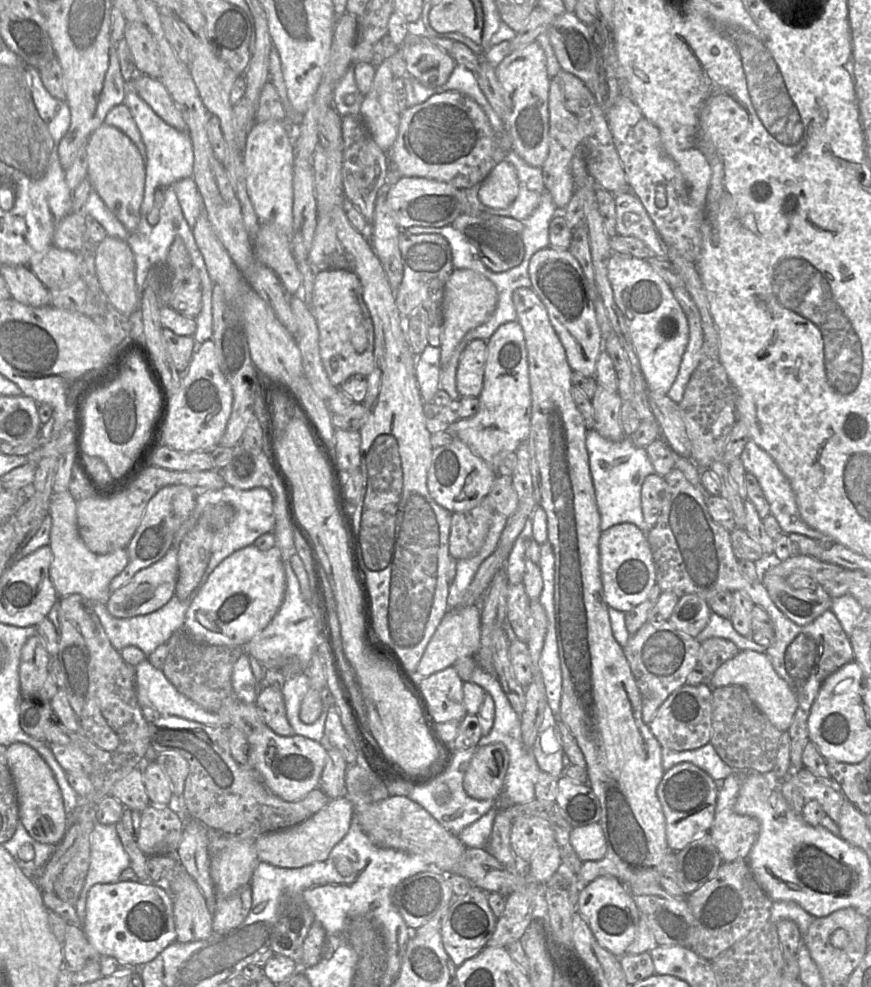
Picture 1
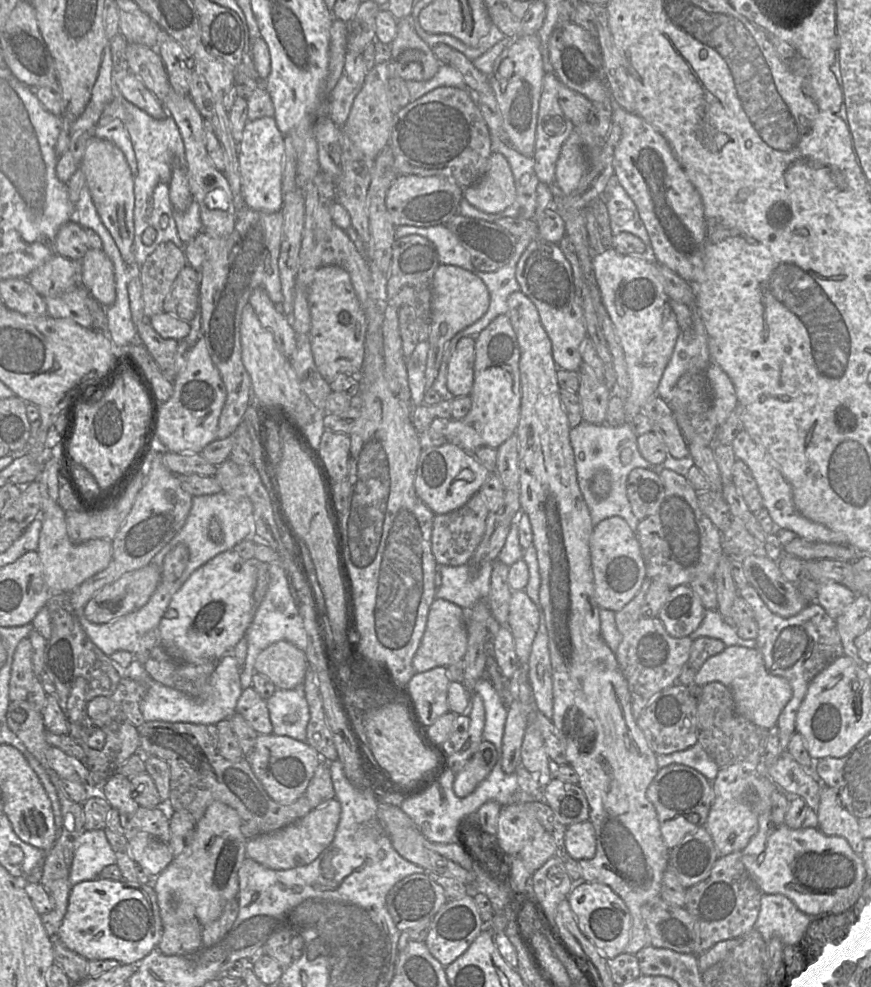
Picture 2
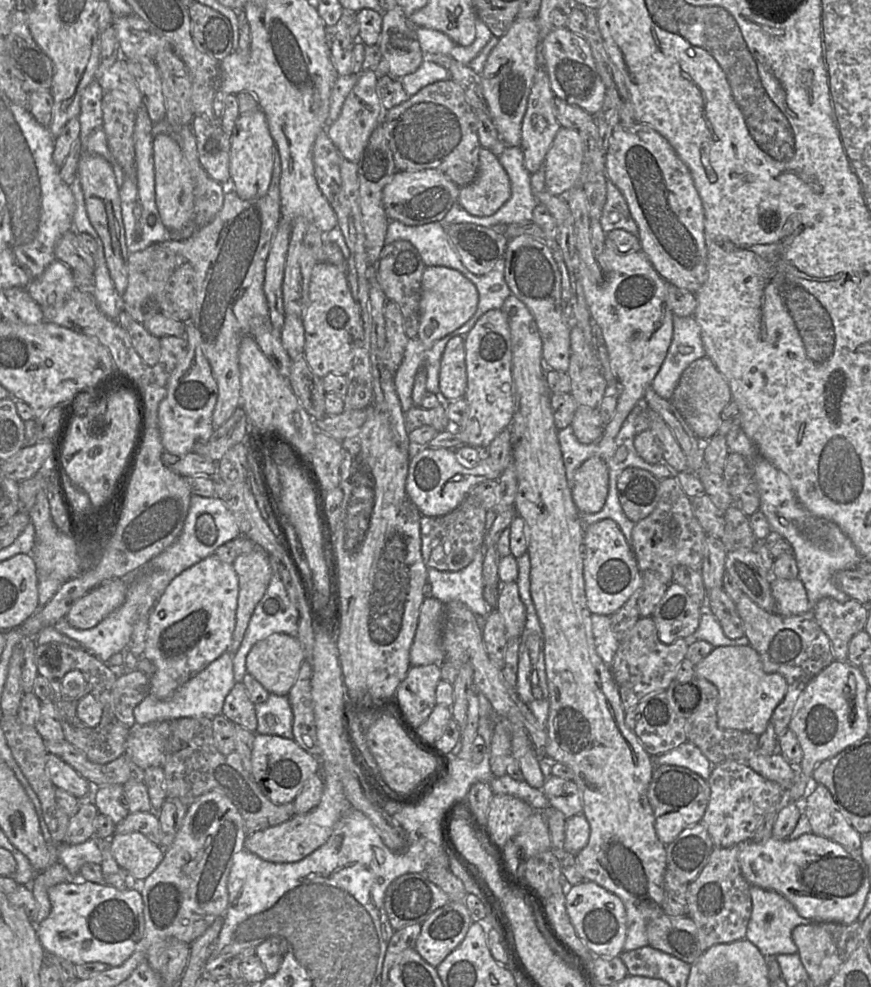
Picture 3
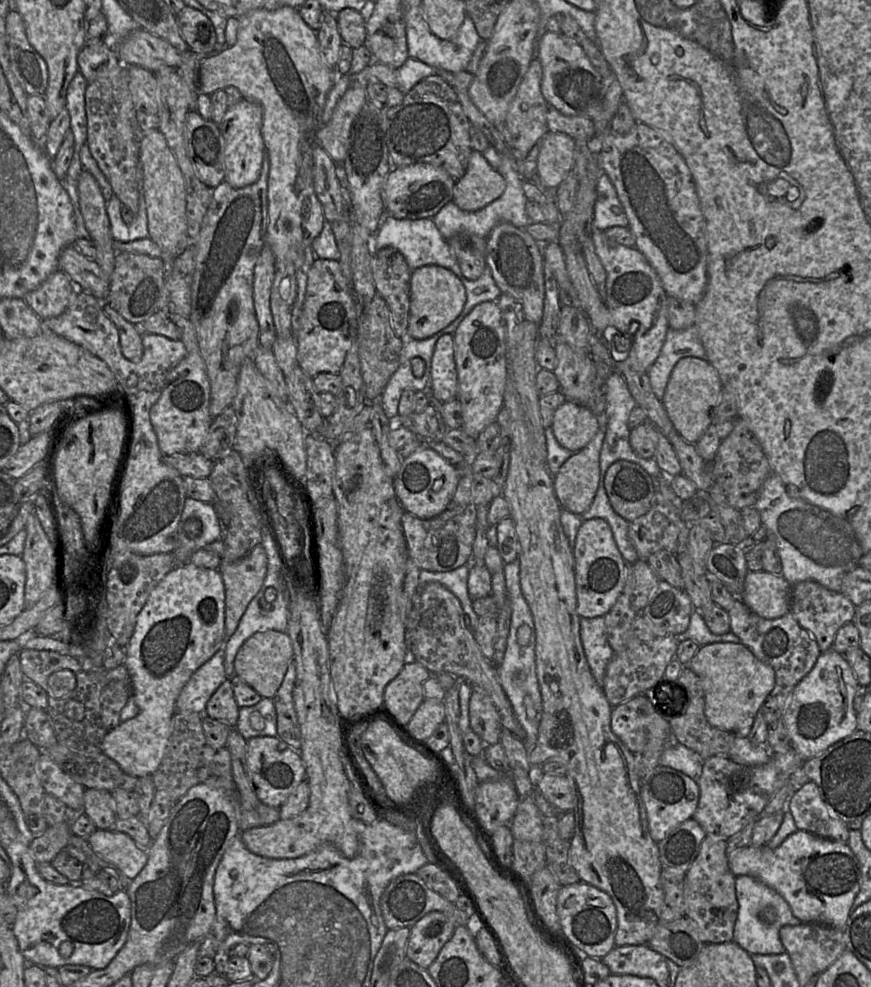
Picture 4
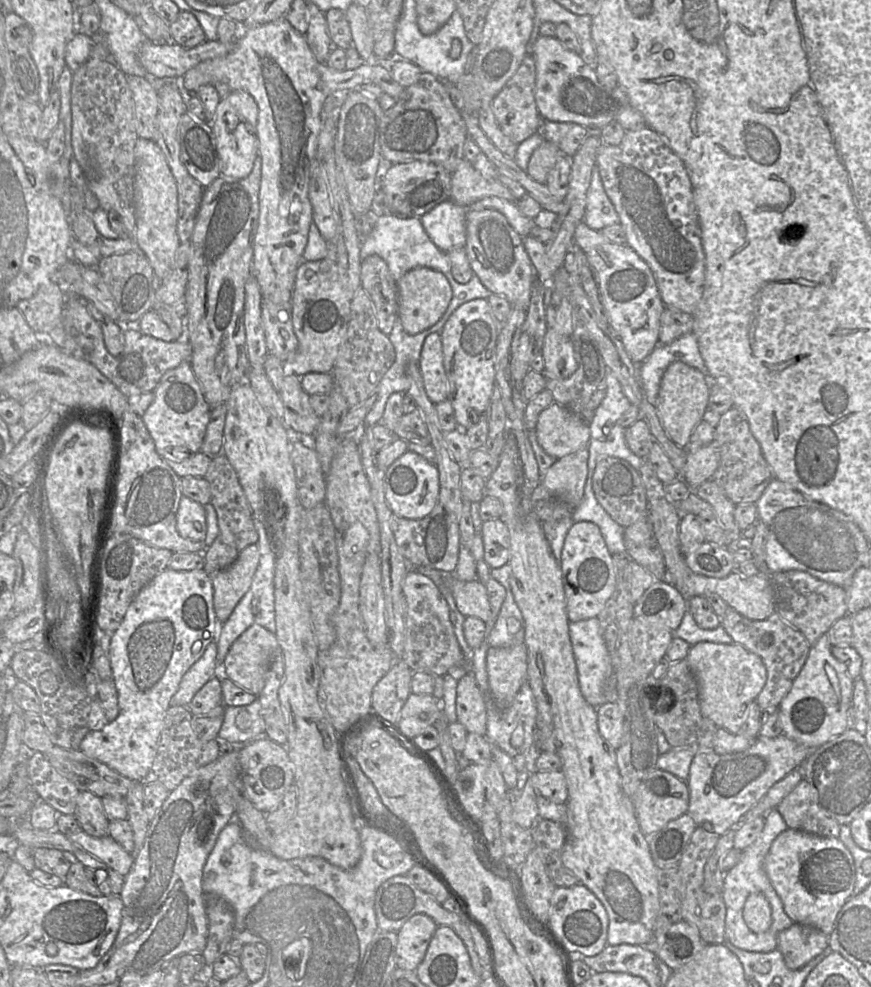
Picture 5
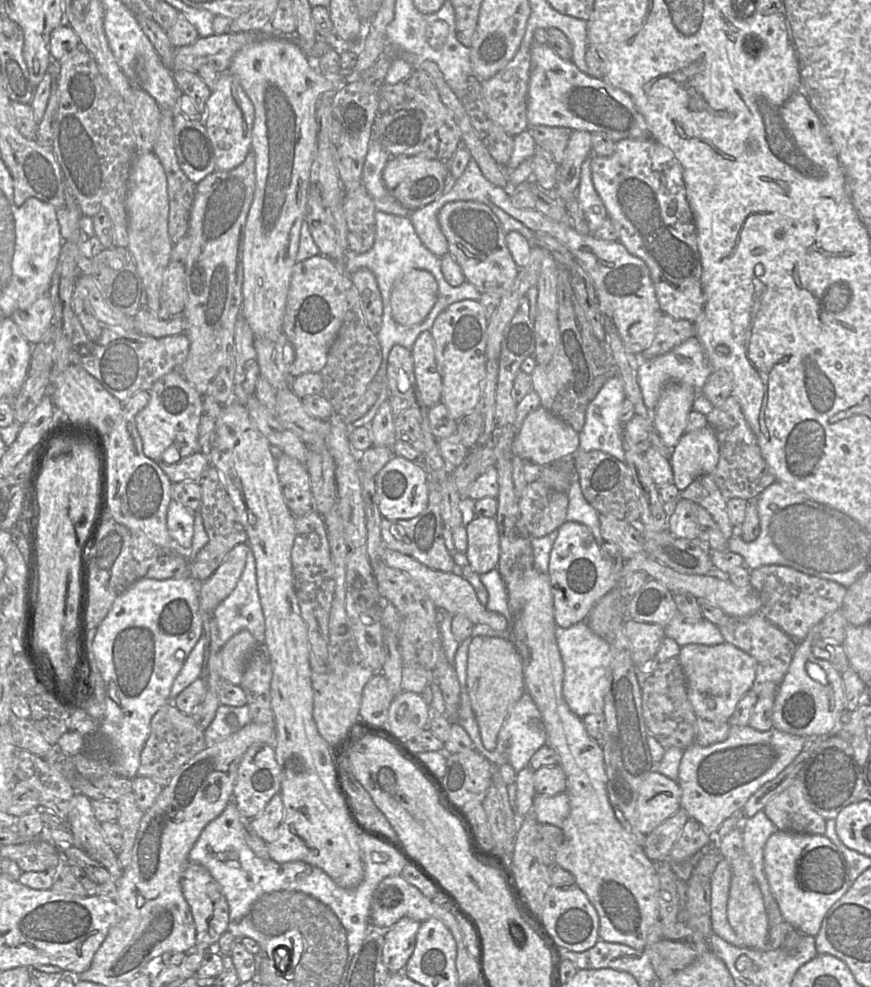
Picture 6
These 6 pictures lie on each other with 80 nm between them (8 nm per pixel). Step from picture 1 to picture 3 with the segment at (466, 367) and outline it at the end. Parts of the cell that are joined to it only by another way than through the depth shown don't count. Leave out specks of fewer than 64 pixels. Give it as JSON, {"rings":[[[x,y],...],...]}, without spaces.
{"rings":[[[465,335],[453,336],[447,342],[439,369],[439,393],[444,401],[464,397],[467,385]]]}

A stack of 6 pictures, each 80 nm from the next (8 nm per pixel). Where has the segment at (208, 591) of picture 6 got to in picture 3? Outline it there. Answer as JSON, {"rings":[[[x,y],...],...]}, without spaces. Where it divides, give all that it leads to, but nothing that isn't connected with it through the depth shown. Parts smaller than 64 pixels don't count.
{"rings":[[[264,549],[240,555],[231,564],[239,579],[236,624],[228,648],[228,653],[234,655],[242,643],[253,611],[268,587],[271,567]]]}

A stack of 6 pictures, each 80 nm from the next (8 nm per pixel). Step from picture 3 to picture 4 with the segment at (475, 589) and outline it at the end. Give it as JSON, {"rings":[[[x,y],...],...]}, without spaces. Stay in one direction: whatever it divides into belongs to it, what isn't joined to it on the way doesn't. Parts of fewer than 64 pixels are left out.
{"rings":[[[476,556],[469,558],[469,560],[461,567],[446,571],[429,571],[426,569],[419,570],[419,583],[425,584],[429,582],[436,582],[448,589],[457,599],[459,599],[461,606],[465,612],[466,620],[470,621],[470,627],[473,628],[479,616],[477,616],[472,609],[472,598],[467,587],[467,579],[469,570],[472,564],[476,561]]]}

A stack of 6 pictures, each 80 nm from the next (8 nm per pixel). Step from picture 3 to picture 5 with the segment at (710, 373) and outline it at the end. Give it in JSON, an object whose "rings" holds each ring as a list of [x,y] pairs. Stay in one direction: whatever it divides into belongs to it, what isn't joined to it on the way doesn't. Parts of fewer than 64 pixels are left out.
{"rings":[[[677,361],[665,371],[655,409],[664,430],[679,447],[685,448],[688,445],[693,430],[703,420],[709,405],[709,393],[710,378],[698,369]]]}

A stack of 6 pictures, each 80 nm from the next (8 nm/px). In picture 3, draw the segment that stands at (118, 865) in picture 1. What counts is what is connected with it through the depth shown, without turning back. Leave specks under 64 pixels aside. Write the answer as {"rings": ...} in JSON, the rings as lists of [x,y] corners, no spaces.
{"rings":[[[95,837],[82,843],[60,845],[58,860],[72,876],[78,876],[81,867],[86,863],[101,864],[103,861],[103,845]]]}

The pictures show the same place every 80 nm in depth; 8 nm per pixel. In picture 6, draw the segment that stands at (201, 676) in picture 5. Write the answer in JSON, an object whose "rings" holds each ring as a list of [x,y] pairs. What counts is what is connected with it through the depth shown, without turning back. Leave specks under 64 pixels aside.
{"rings":[[[204,636],[186,658],[180,672],[176,676],[171,692],[172,701],[190,684],[199,679],[205,672],[205,664],[209,655],[210,642],[204,646]]]}

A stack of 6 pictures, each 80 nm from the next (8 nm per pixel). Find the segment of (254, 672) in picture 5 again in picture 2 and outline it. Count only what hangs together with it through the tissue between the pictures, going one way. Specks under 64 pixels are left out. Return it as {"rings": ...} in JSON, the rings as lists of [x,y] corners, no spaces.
{"rings":[[[283,640],[263,649],[254,662],[254,671],[268,677],[277,689],[301,685],[307,668],[305,652]]]}

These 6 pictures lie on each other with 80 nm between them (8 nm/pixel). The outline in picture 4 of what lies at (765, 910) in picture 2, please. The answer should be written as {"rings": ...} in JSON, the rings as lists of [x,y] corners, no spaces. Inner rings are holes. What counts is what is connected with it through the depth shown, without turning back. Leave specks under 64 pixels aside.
{"rings":[[[748,875],[736,877],[736,895],[739,910],[734,927],[733,942],[737,943],[751,955],[776,955],[784,953],[785,948],[779,936],[780,929],[784,926],[804,924],[794,916],[787,901],[773,888]],[[767,907],[775,911],[775,920],[768,924],[762,922],[759,918],[761,910]]]}

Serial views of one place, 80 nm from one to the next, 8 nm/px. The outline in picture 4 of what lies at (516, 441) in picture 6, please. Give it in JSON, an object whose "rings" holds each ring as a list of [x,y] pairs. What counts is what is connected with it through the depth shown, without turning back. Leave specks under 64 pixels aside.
{"rings":[[[566,401],[556,409],[549,429],[545,430],[550,430],[552,432],[560,446],[572,452],[578,452],[593,439],[599,429],[600,419],[592,411],[578,403]]]}

